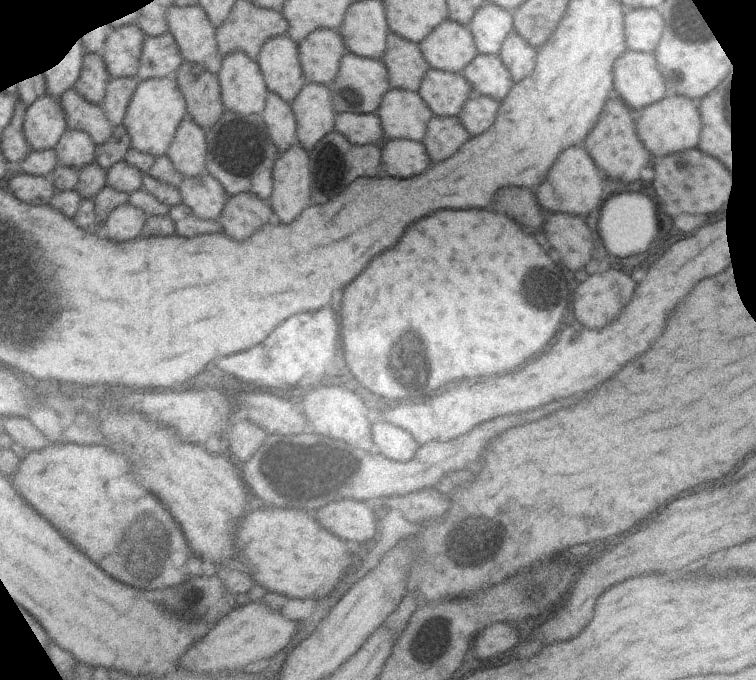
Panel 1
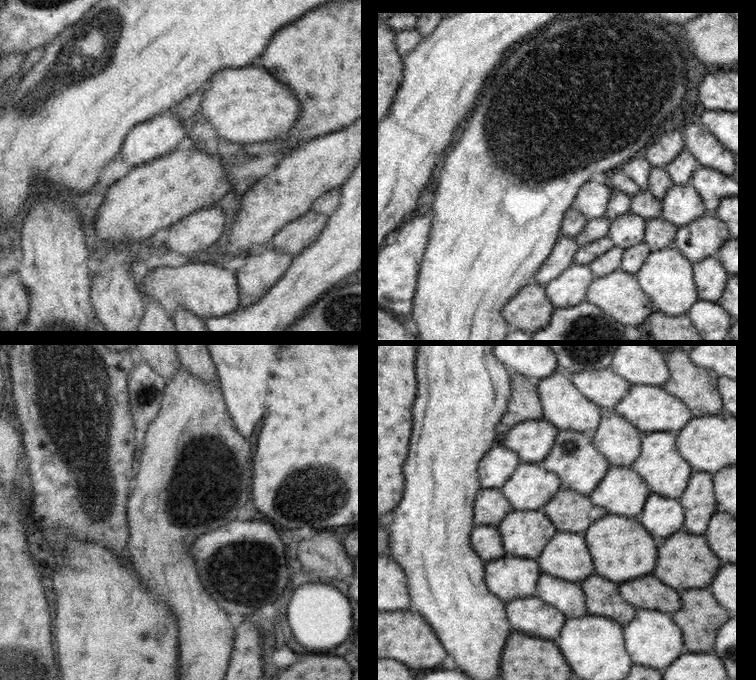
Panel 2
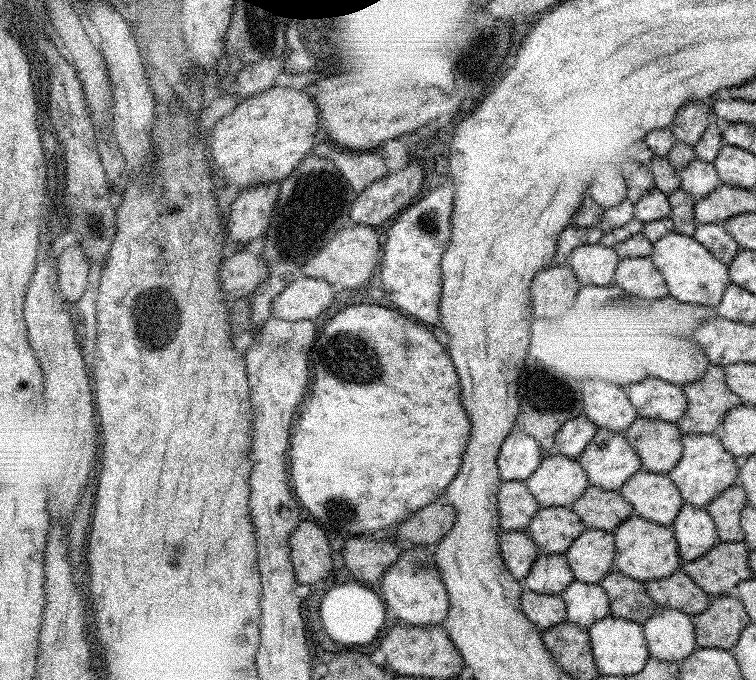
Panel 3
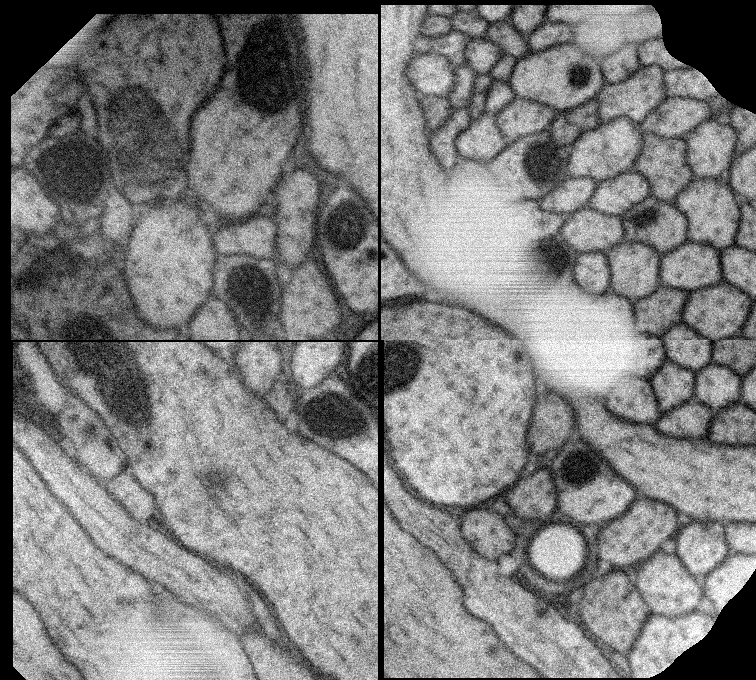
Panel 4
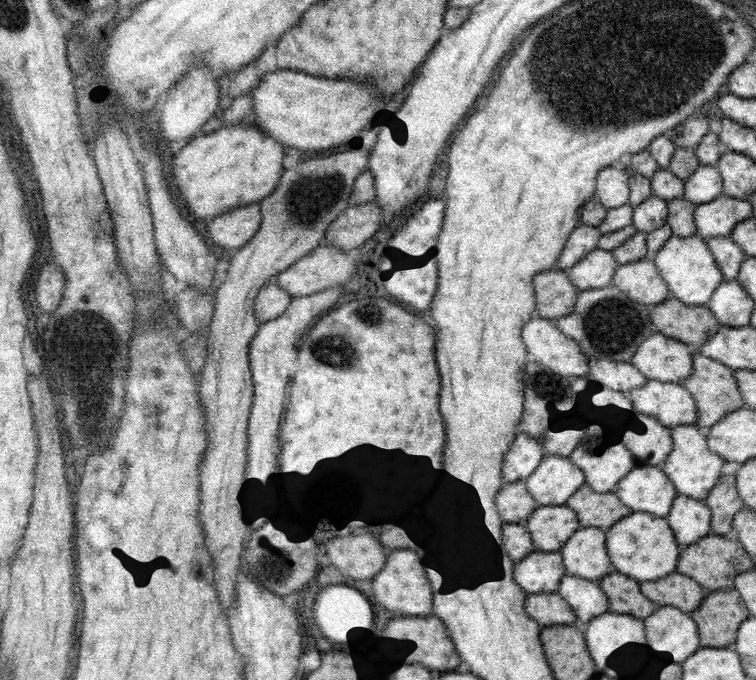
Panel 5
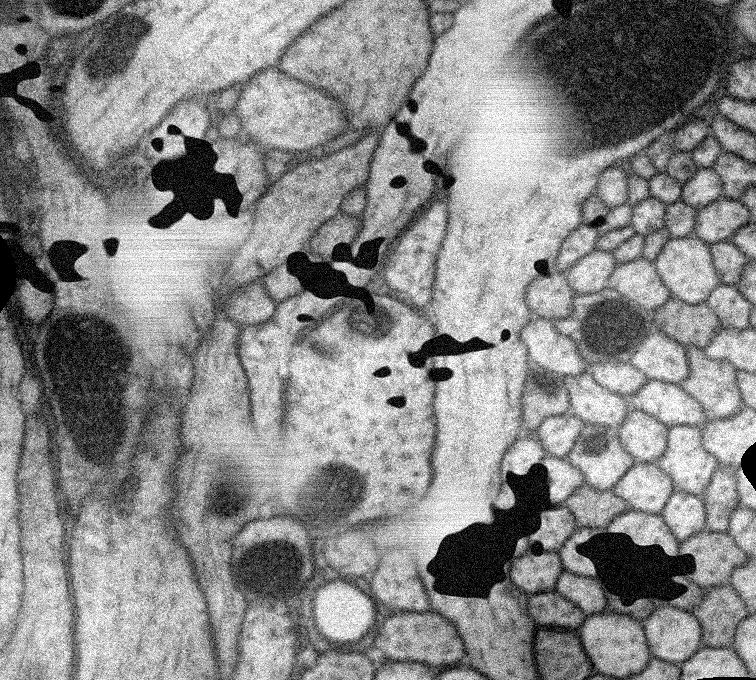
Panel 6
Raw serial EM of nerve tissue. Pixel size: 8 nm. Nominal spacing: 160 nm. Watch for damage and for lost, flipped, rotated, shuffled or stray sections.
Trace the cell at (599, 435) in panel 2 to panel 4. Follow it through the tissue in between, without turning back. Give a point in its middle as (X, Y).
(663, 227)

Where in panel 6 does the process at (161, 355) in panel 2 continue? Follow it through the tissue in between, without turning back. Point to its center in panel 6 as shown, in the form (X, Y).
(179, 329)

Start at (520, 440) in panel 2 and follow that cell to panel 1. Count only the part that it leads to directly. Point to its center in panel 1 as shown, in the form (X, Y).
(361, 129)

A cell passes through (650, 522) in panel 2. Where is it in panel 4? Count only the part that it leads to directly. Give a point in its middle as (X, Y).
(741, 267)

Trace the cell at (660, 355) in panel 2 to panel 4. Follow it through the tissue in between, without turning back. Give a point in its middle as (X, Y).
(602, 153)

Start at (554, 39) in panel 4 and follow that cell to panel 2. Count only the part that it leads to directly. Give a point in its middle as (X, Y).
(710, 278)

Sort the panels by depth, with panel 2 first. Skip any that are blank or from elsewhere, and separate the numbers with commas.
2, 6, 5, 1, 3, 4

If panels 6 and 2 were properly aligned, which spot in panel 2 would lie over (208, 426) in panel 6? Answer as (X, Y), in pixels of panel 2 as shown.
(188, 430)

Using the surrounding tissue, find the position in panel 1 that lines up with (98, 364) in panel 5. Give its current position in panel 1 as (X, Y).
(546, 565)

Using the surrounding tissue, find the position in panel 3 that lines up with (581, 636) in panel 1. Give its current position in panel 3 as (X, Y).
(20, 356)

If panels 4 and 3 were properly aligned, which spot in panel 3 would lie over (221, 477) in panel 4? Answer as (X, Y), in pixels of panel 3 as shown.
(162, 320)

